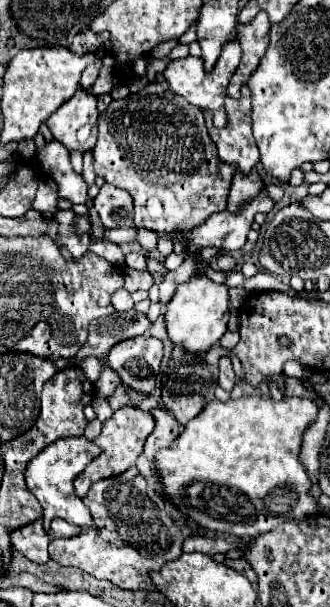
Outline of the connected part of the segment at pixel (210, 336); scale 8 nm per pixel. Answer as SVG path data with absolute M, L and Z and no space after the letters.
M196 276L192 282L180 284L166 304L166 330L168 338L174 346L182 346L186 352L202 354L210 350L226 332L228 324L228 288L224 284L216 284L206 276Z

